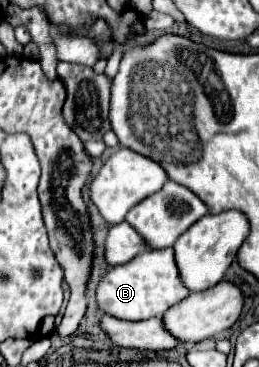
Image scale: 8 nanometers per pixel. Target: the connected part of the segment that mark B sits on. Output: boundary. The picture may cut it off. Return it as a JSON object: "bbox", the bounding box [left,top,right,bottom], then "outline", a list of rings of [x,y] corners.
{"bbox":[97,249,189,321],"outline":[[[149,249],[125,265],[113,267],[97,287],[97,305],[107,315],[127,321],[141,321],[151,317],[163,317],[163,313],[175,303],[183,301],[189,289],[181,283],[181,275],[175,263],[173,249]]]}

